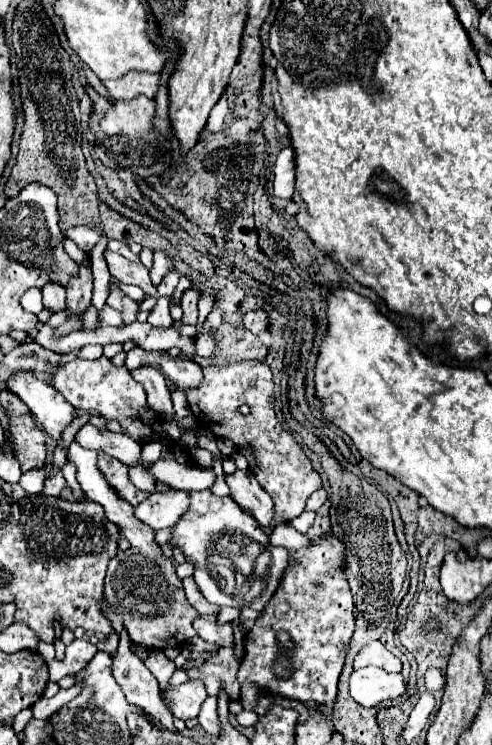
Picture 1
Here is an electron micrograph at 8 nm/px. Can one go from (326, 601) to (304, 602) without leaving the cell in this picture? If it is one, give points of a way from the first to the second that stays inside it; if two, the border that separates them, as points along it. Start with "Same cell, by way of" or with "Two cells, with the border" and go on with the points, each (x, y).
Same cell, by way of (315, 604)

